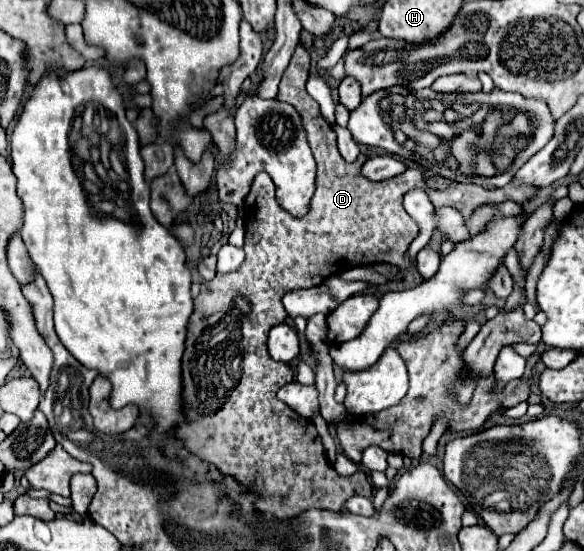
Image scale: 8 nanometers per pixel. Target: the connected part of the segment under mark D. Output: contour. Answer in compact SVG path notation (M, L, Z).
M299 43L287 71L283 73L279 95L277 99L293 105L297 113L303 119L303 127L307 133L307 141L311 145L313 157L317 161L317 191L311 199L311 209L303 219L295 219L287 215L277 199L275 199L275 185L265 173L257 173L251 185L249 195L245 197L245 261L237 271L231 273L217 273L215 279L205 281L201 285L201 293L195 299L195 309L187 323L187 339L185 339L185 351L181 359L181 401L183 401L183 413L187 417L185 423L171 429L171 437L179 439L183 443L183 449L191 455L197 455L201 461L215 465L223 475L235 477L239 483L245 483L249 487L255 487L259 493L259 499L255 501L255 509L263 513L271 513L277 519L293 519L299 513L307 509L329 509L329 511L341 511L345 501L353 495L371 497L373 485L365 477L365 473L359 471L355 477L341 477L331 463L325 459L323 443L317 435L315 425L311 425L309 419L303 419L295 415L283 401L277 399L279 387L285 383L291 383L295 379L293 367L287 363L273 361L267 351L267 333L273 325L283 323L287 317L287 311L283 309L283 295L297 289L309 289L325 283L325 277L335 275L341 271L341 267L351 269L355 265L369 267L377 263L391 263L401 271L407 271L415 267L415 259L407 259L407 249L411 241L417 237L417 223L409 217L409 213L403 209L403 195L411 189L423 189L431 203L435 207L455 207L459 213L463 213L465 221L473 215L477 207L493 205L501 201L519 201L527 203L535 197L537 191L531 191L531 187L515 187L509 183L507 187L499 189L485 189L471 183L457 183L447 187L445 191L437 191L427 187L425 175L419 169L409 169L401 177L393 181L381 181L373 183L367 177L361 175L361 167L367 161L367 155L361 155L355 163L343 161L343 157L337 151L335 145L335 131L333 127L323 119L319 111L319 103L307 95L305 81L309 77L311 59L305 47Z

